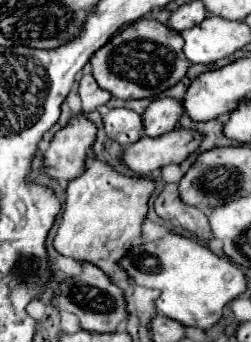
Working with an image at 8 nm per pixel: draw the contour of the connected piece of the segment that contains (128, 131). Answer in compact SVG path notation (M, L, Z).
M114 108L104 116L104 128L108 138L120 142L122 146L134 144L142 138L142 124L142 116L126 108Z

